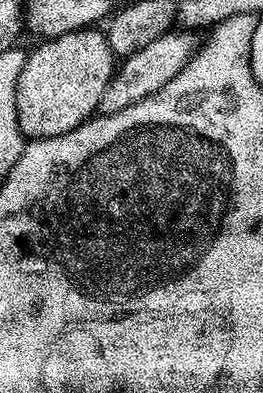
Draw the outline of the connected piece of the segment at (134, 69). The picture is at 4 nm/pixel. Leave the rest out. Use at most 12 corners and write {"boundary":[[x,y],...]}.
{"boundary":[[167,33],[113,70],[96,115],[122,113],[178,75],[191,34]]}

